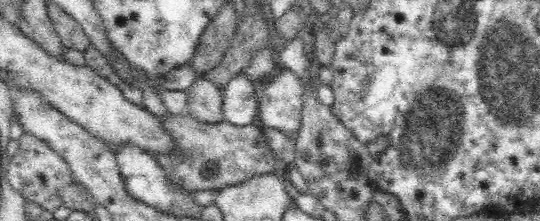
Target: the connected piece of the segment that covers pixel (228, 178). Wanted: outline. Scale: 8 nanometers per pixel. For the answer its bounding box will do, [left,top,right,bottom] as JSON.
[152,111,277,190]

